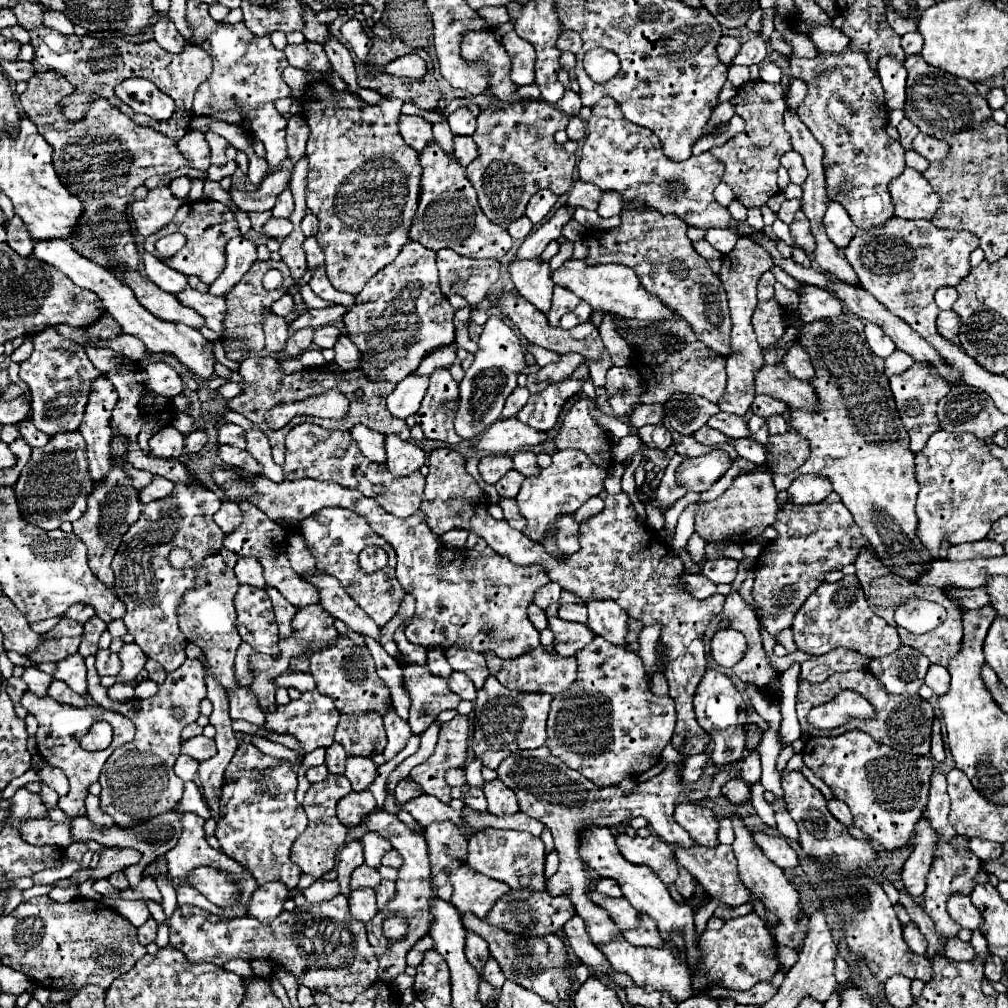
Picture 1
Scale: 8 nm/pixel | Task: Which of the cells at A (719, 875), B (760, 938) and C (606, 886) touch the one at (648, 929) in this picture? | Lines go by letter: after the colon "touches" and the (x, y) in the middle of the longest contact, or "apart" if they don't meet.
A: apart
B: apart
C: apart

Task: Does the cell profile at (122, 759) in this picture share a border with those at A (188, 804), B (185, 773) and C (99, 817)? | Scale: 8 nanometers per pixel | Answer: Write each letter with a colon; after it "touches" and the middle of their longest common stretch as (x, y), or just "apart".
A: touches (181, 796)
B: touches (174, 770)
C: touches (105, 811)

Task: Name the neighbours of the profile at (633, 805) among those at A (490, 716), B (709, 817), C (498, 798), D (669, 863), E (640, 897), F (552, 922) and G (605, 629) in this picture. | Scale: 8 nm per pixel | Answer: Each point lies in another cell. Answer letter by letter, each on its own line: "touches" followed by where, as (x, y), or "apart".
A: touches (517, 752)
B: touches (682, 826)
C: touches (512, 790)
D: touches (663, 840)
E: touches (578, 843)
F: touches (565, 895)
G: apart

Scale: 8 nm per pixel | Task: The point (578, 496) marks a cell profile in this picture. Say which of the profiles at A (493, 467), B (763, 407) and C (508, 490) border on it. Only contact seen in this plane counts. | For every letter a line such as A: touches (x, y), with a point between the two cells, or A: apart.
A: apart
B: apart
C: touches (520, 488)

